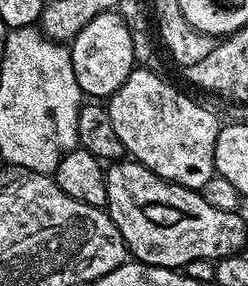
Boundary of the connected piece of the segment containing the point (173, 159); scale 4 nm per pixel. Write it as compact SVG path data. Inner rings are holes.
M136 69L129 73L125 85L117 89L105 106L113 130L121 137L124 152L134 162L143 163L162 179L182 187L202 189L215 174L215 146L221 126L211 111L182 95L155 71Z

